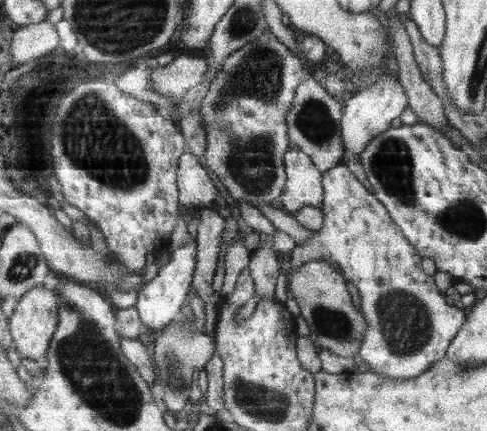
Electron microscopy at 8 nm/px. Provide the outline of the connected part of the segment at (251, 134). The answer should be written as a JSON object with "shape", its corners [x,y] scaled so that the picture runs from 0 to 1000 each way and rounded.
{"shape":[[[544,70],[524,95],[511,97],[507,104],[495,107],[480,123],[470,125],[468,135],[460,139],[460,144],[454,144],[452,160],[439,169],[437,183],[429,190],[423,220],[413,232],[411,248],[407,251],[407,260],[413,269],[411,288],[415,288],[415,302],[423,309],[421,346],[417,353],[419,381],[423,381],[423,390],[431,390],[431,394],[444,404],[456,432],[460,432],[460,441],[468,445],[472,459],[478,459],[480,466],[517,476],[524,473],[524,469],[552,471],[559,469],[563,459],[575,455],[585,425],[581,357],[595,348],[587,311],[587,302],[591,299],[587,299],[587,285],[583,285],[583,278],[587,278],[585,260],[598,248],[606,204],[616,195],[622,176],[624,158],[620,158],[614,135],[602,128],[600,118],[591,116],[589,107],[571,97],[554,72]]]}

